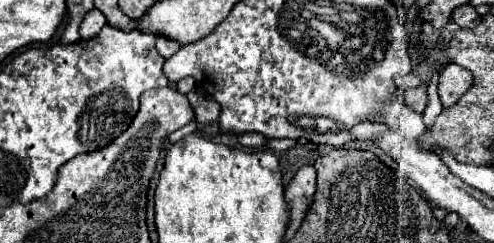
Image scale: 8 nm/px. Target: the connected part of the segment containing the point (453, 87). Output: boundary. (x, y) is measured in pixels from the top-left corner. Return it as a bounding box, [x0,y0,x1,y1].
[439,64,473,108]

